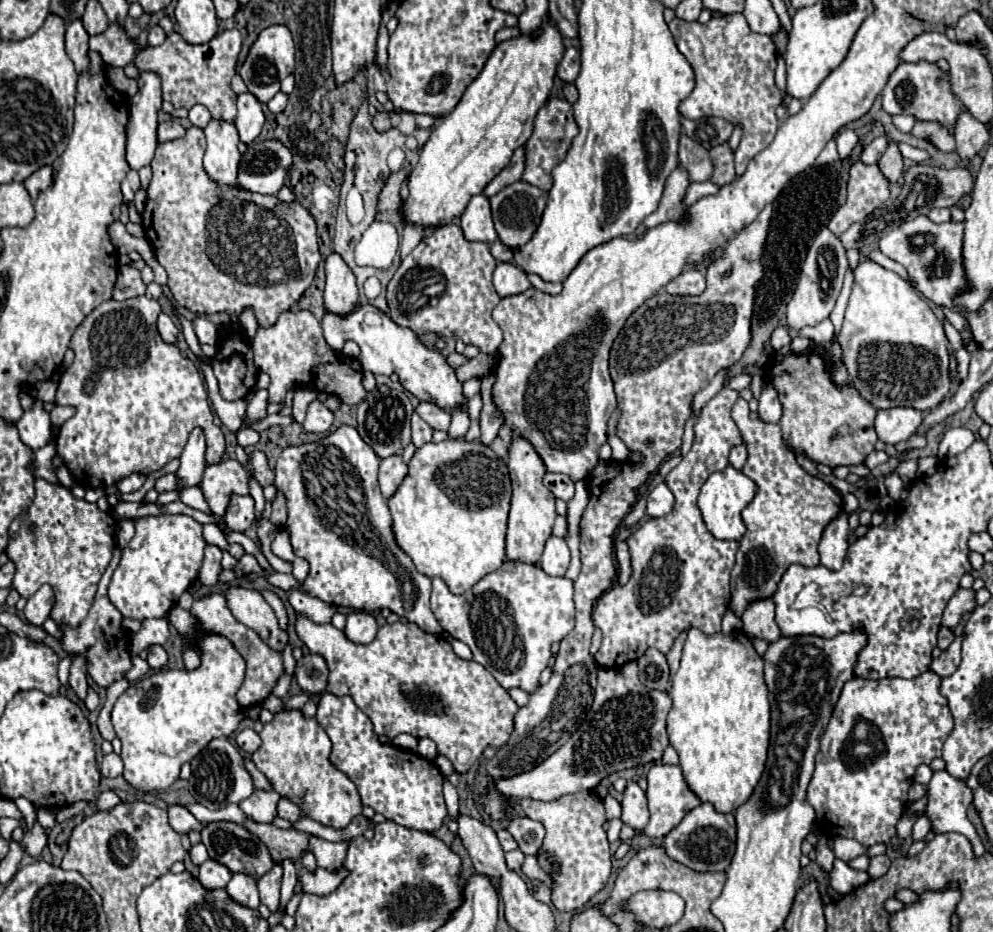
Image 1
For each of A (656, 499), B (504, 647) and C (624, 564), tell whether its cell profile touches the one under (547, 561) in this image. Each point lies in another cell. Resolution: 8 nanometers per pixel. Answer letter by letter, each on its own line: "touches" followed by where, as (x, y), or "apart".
A: apart
B: touches (549, 573)
C: apart

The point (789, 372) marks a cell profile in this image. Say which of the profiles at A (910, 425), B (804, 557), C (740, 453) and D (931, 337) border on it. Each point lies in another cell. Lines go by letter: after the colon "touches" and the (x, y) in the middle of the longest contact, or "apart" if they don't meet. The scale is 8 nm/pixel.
A: touches (874, 425)
B: touches (783, 440)
C: apart
D: touches (862, 396)

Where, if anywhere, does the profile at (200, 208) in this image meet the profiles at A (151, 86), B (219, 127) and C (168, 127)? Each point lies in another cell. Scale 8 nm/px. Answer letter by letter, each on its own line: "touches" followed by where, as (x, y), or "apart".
A: touches (154, 154)
B: touches (205, 169)
C: touches (175, 138)

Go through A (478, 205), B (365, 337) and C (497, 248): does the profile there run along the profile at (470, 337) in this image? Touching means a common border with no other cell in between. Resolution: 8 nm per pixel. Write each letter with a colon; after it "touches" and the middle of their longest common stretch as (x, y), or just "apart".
A: touches (468, 239)
B: touches (402, 325)
C: touches (491, 254)

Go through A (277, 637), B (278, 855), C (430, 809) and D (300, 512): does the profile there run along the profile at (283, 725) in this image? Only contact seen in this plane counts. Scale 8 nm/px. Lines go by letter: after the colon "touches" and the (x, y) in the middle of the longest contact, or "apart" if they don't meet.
A: apart
B: touches (258, 821)
C: touches (334, 763)
D: apart

